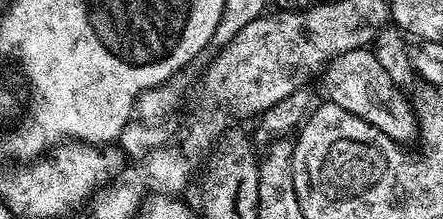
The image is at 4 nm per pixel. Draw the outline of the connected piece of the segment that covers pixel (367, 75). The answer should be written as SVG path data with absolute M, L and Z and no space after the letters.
M369 47L356 48L340 54L331 60L321 73L323 93L330 92L329 103L340 106L356 118L368 122L372 127L379 128L388 138L392 138L396 144L410 146L409 144L419 139L418 113L415 105L410 104L405 93L394 85L392 78L380 66L380 58Z

